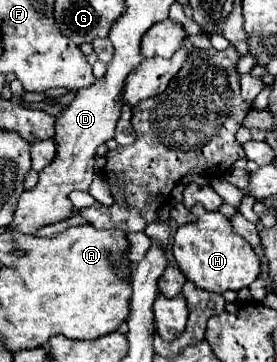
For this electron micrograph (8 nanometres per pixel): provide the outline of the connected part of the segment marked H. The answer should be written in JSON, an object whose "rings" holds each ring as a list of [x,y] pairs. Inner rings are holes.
{"rings":[[[194,205],[192,215],[196,221],[178,227],[172,245],[172,253],[186,279],[198,289],[220,295],[224,291],[240,291],[242,287],[248,287],[252,281],[256,281],[260,275],[258,255],[248,241],[232,233],[232,227],[228,227],[228,217],[218,211],[206,211],[202,205]]]}

